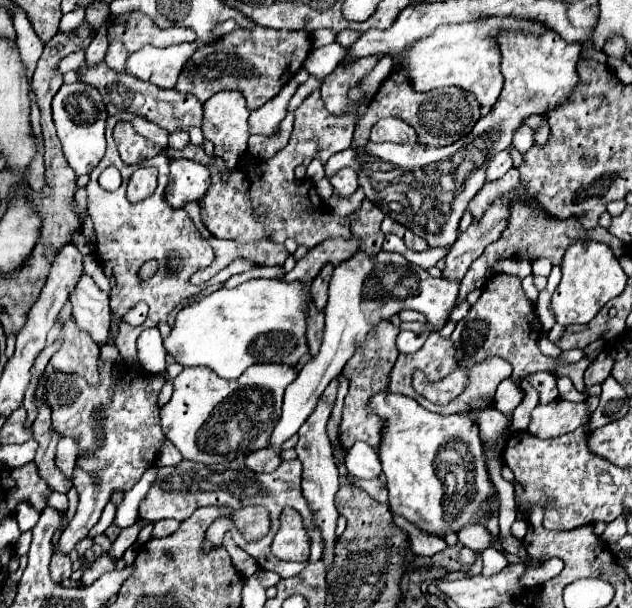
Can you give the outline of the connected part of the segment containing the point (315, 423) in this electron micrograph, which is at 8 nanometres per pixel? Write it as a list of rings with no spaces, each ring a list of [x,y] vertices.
[[[331,381],[327,385],[327,389],[323,391],[323,395],[319,397],[317,401],[317,407],[315,411],[307,417],[307,421],[301,425],[299,429],[299,443],[295,447],[297,451],[297,459],[303,463],[303,495],[305,499],[309,501],[313,513],[315,513],[315,523],[319,525],[323,537],[325,537],[325,553],[323,553],[323,561],[327,565],[327,569],[331,569],[331,559],[333,559],[333,547],[335,547],[335,525],[337,525],[337,509],[335,509],[335,493],[339,489],[339,473],[337,473],[337,467],[333,463],[333,449],[331,449],[331,443],[329,443],[329,437],[327,437],[327,421],[329,421],[329,415],[331,415],[331,409],[335,405],[335,395],[337,395],[337,387],[339,387],[339,381]]]

